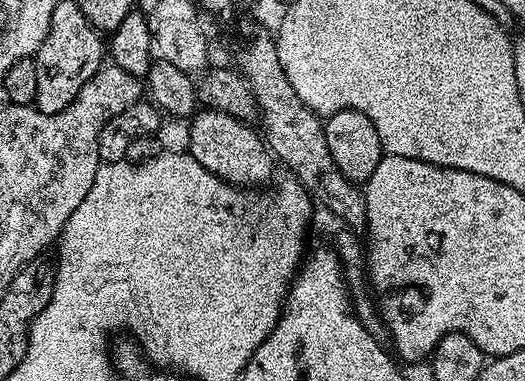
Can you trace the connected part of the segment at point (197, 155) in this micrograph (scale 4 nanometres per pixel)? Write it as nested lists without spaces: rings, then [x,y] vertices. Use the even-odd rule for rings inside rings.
[[[201,108],[188,119],[189,146],[187,152],[207,172],[224,182],[232,182],[242,188],[257,188],[260,182],[265,182],[273,174],[274,155],[263,141],[262,135],[252,130],[248,121],[231,116],[222,110]]]

